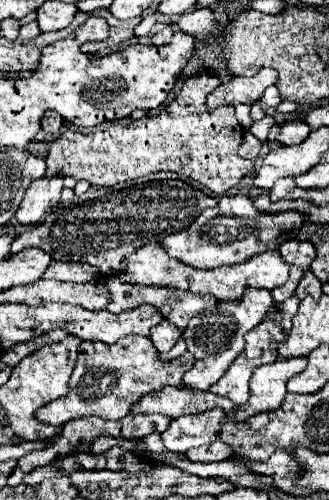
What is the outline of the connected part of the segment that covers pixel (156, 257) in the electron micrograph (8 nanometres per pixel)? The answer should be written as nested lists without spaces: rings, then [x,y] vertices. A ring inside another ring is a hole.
[[[146,244],[122,262],[118,278],[122,282],[130,282],[130,284],[172,286],[172,288],[194,292],[194,294],[212,294],[218,300],[238,300],[246,288],[274,290],[274,288],[282,286],[288,280],[288,270],[290,270],[290,266],[288,266],[288,262],[284,262],[284,258],[280,258],[278,250],[268,250],[264,254],[256,254],[256,258],[248,258],[248,262],[242,262],[242,264],[220,266],[216,270],[196,270],[192,266],[186,266],[186,264],[166,256],[158,244]]]

